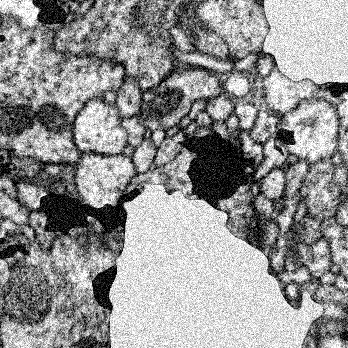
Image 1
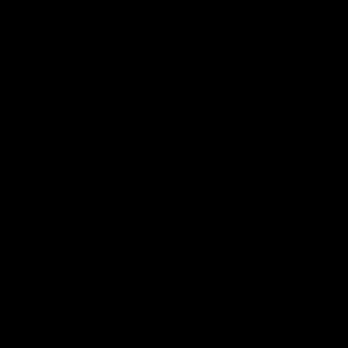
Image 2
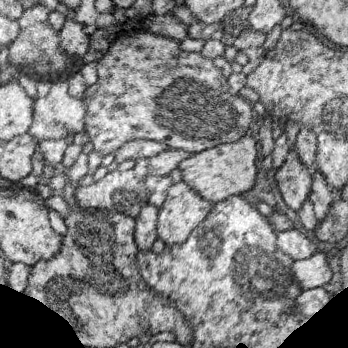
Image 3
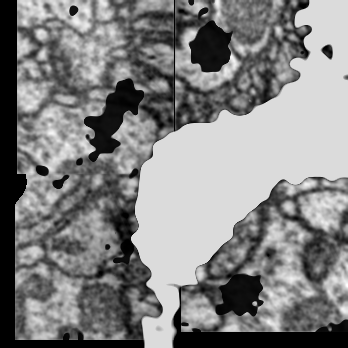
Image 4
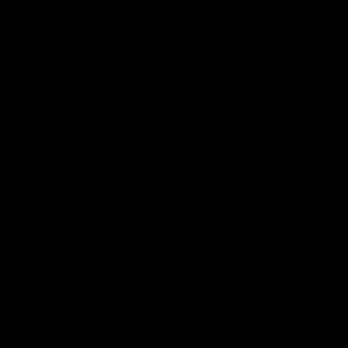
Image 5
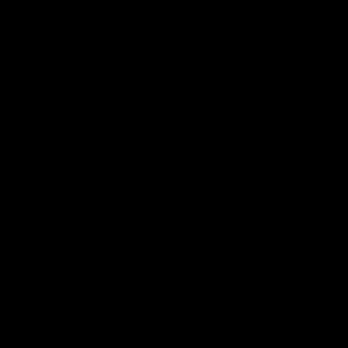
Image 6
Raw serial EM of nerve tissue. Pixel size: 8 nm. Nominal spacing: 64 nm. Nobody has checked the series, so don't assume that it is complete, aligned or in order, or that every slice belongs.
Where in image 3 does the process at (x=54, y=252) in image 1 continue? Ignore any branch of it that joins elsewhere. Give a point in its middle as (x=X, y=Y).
(x=340, y=92)

